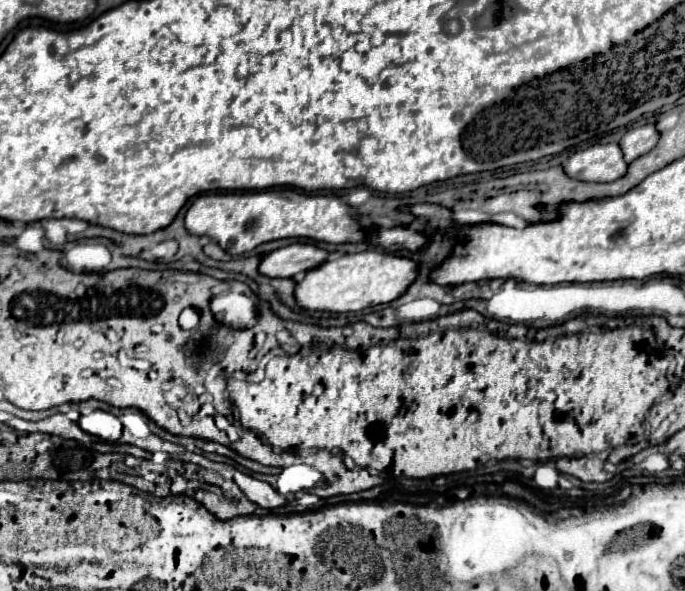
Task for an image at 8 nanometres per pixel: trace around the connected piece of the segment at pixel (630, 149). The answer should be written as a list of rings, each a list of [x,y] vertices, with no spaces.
[[[645,124],[645,126],[627,130],[625,136],[621,138],[621,148],[623,148],[625,160],[633,162],[641,154],[647,154],[649,150],[653,150],[653,146],[657,146],[657,142],[659,142],[659,132],[657,132],[655,124]]]

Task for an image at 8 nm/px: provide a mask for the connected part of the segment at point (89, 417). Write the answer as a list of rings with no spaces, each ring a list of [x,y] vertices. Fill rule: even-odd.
[[[93,410],[89,414],[83,414],[77,422],[87,434],[93,434],[105,442],[117,442],[123,434],[123,424],[117,416],[103,410]]]

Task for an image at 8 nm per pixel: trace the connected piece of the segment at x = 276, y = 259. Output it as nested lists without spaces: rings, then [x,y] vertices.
[[[289,244],[265,254],[259,262],[259,274],[269,278],[291,278],[307,272],[325,260],[327,252],[311,244]]]

